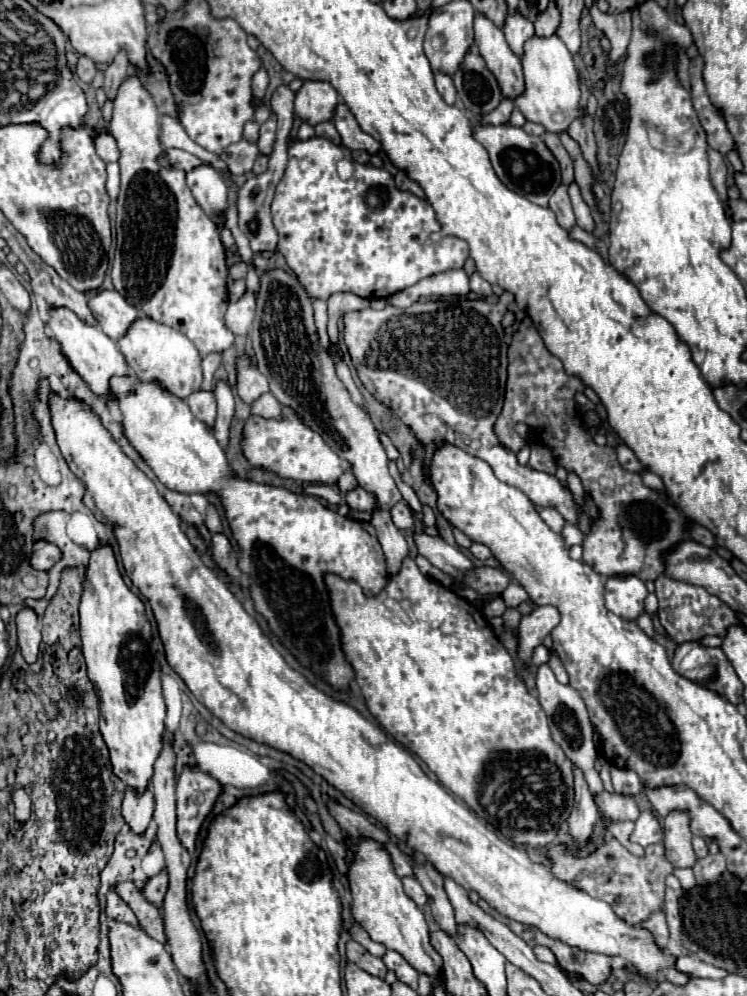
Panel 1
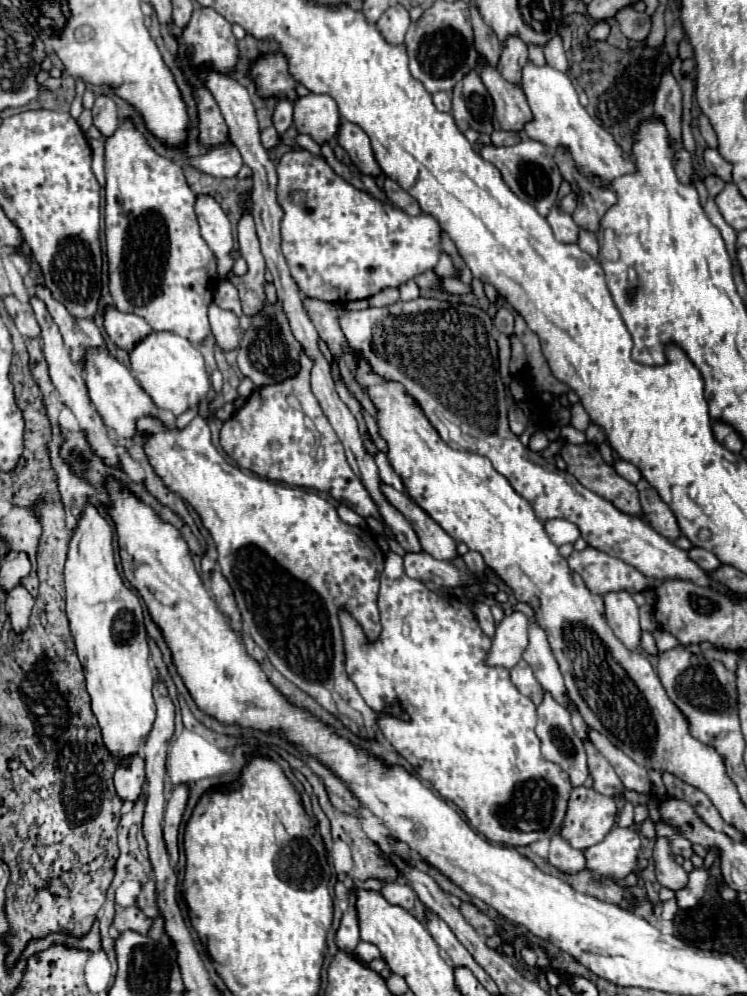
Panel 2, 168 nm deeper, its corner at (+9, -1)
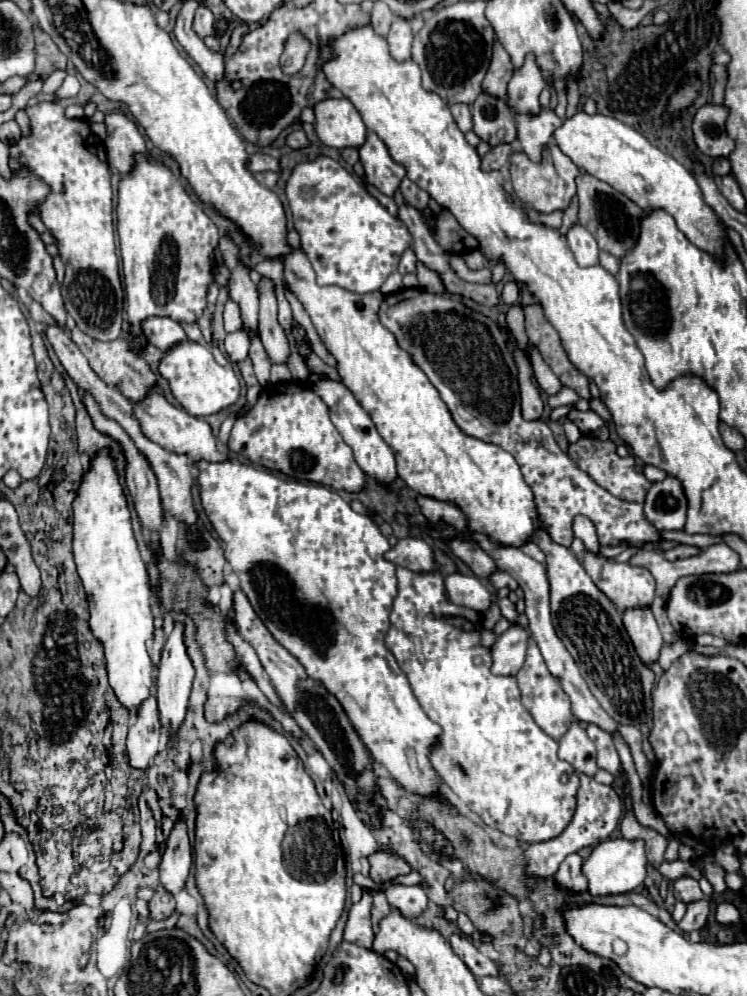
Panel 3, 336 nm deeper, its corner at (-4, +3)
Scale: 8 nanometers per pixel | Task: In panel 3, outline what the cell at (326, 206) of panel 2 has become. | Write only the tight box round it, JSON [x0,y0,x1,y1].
[285,156,413,294]

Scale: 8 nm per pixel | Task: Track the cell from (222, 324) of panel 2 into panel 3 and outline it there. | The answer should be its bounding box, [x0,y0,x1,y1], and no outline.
[225,330,249,362]

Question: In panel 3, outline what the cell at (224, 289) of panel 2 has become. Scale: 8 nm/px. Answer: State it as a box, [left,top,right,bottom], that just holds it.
[225,300,243,332]

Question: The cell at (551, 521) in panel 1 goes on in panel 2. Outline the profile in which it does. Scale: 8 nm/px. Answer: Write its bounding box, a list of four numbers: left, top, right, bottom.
[544,518,580,546]

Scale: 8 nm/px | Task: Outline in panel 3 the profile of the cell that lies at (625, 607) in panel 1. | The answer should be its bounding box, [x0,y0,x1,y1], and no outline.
[623,606,663,664]

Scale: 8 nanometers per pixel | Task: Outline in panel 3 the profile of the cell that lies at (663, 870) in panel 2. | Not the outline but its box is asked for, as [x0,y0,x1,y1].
[673,876,703,904]

